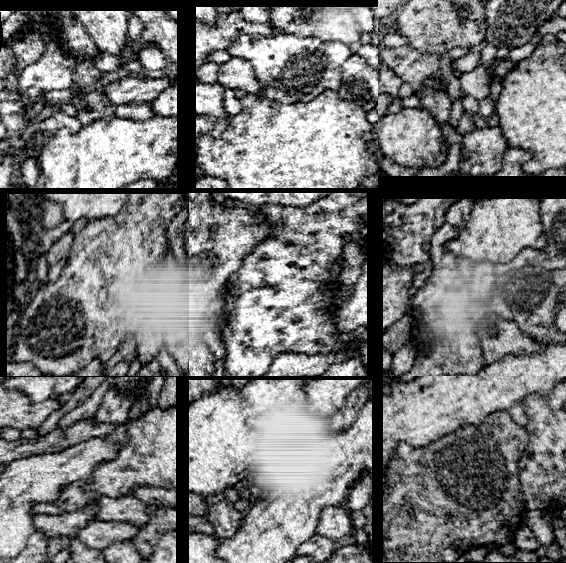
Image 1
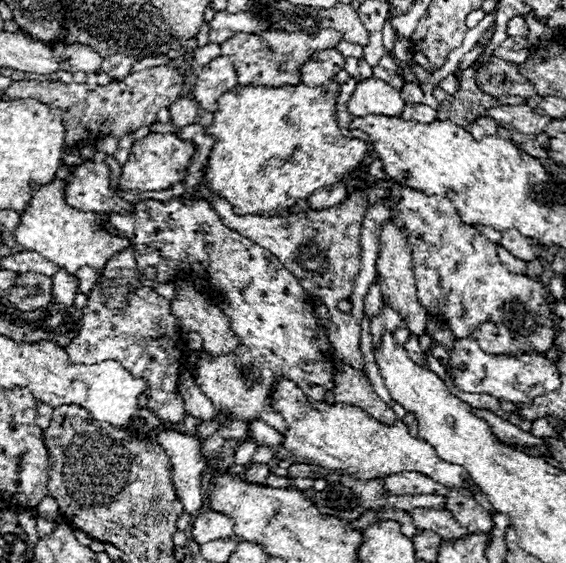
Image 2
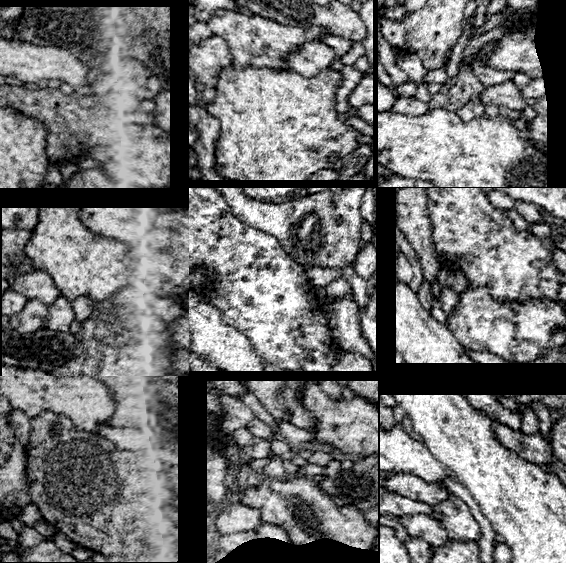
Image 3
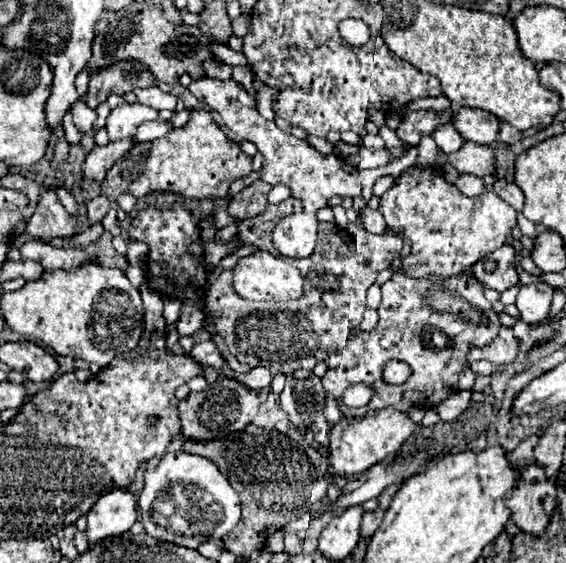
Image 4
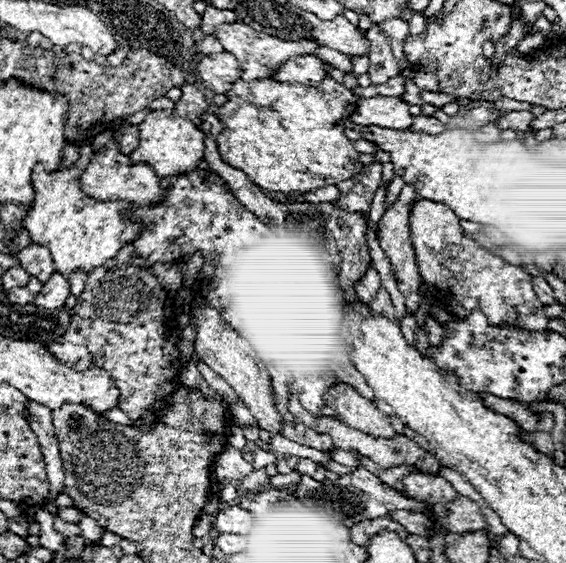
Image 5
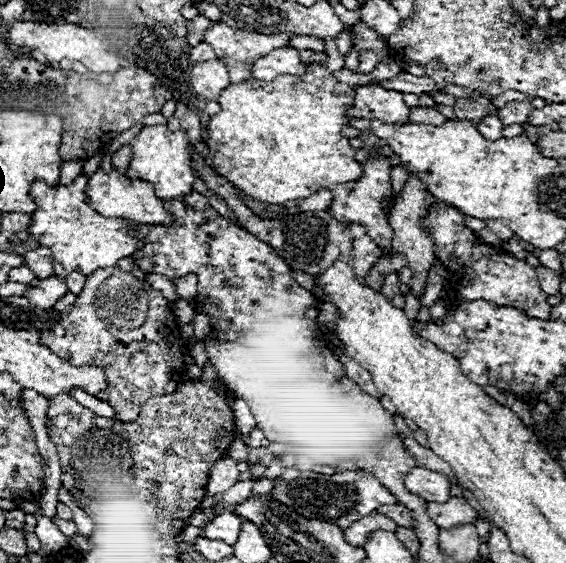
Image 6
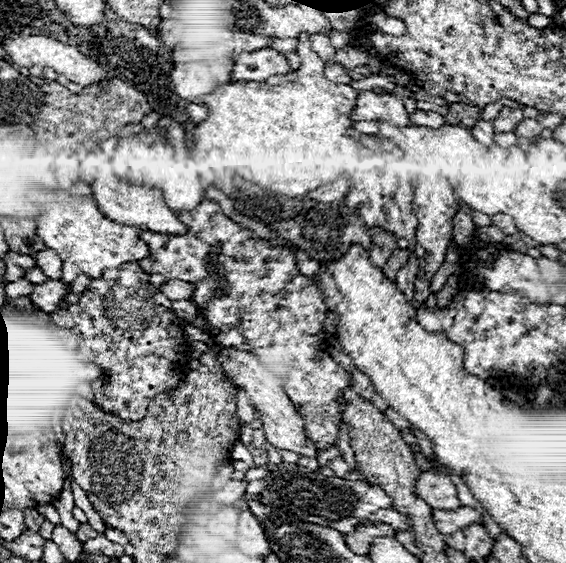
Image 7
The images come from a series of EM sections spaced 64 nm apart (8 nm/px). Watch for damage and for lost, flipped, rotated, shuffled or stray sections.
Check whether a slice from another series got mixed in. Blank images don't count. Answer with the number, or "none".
4

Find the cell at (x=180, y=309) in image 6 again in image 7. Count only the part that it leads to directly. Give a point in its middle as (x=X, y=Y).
(x=185, y=310)

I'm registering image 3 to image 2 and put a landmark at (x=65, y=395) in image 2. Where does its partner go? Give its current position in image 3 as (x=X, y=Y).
(x=44, y=406)

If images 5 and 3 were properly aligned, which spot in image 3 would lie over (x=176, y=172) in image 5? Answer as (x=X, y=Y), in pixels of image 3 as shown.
(x=177, y=214)

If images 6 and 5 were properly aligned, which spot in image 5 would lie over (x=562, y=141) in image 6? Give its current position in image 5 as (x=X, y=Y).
(x=555, y=146)

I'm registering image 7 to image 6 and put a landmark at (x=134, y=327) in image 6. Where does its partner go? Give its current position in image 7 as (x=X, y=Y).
(x=140, y=325)

